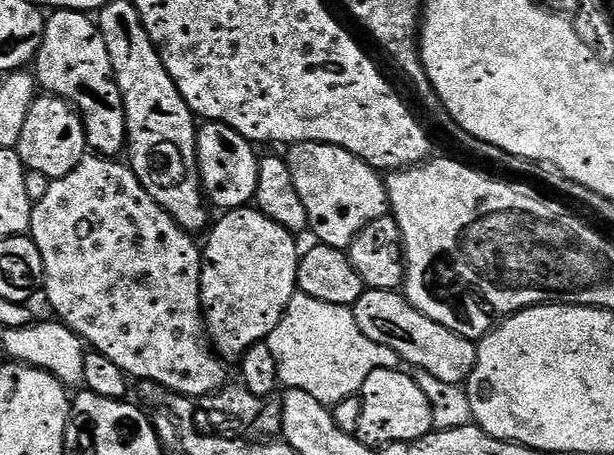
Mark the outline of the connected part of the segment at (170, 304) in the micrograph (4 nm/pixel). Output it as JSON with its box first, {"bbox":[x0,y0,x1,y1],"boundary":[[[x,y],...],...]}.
{"bbox":[29,155,228,399],"boundary":[[[86,155],[79,164],[68,173],[68,175],[63,177],[54,178],[48,185],[50,185],[47,191],[44,193],[43,197],[40,197],[36,200],[32,211],[32,223],[30,225],[29,235],[33,239],[37,247],[39,247],[39,253],[43,256],[44,271],[45,271],[45,287],[43,290],[44,296],[47,295],[47,299],[56,312],[54,313],[58,320],[62,324],[68,326],[73,333],[75,333],[81,340],[85,341],[86,344],[89,344],[96,352],[106,355],[107,358],[111,359],[112,362],[118,364],[119,367],[122,367],[126,374],[130,378],[142,381],[151,381],[157,382],[161,386],[165,386],[168,389],[172,390],[173,393],[182,394],[184,397],[191,397],[194,399],[203,399],[209,396],[212,393],[217,392],[218,390],[224,388],[224,385],[228,382],[226,364],[221,361],[216,352],[212,351],[212,348],[208,345],[208,342],[205,340],[205,328],[204,328],[204,313],[201,307],[201,259],[203,256],[202,250],[199,248],[198,242],[197,245],[192,236],[186,233],[185,230],[180,229],[176,223],[171,219],[169,213],[165,213],[161,210],[161,207],[155,203],[155,199],[151,199],[151,195],[147,195],[147,191],[139,183],[139,179],[135,176],[132,171],[132,168],[128,164],[122,163],[120,165],[120,160],[110,159],[100,155]]]}

